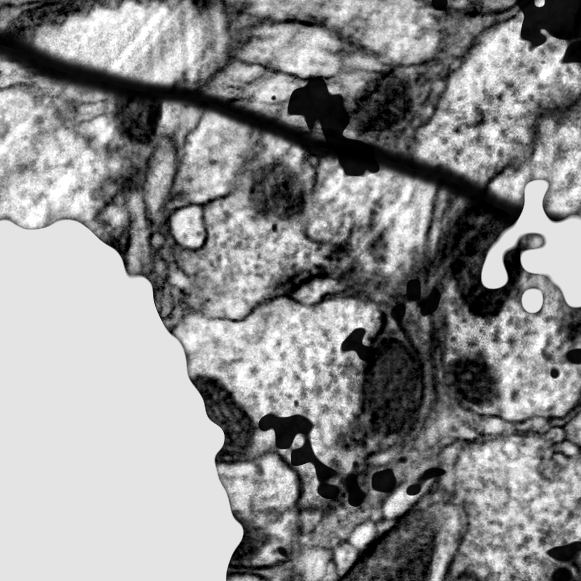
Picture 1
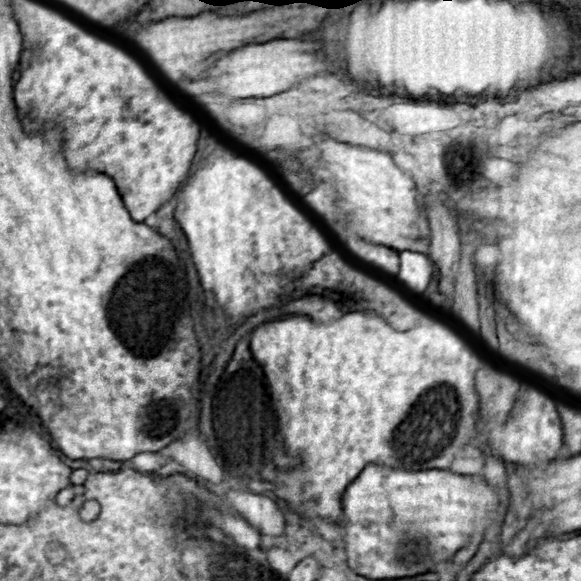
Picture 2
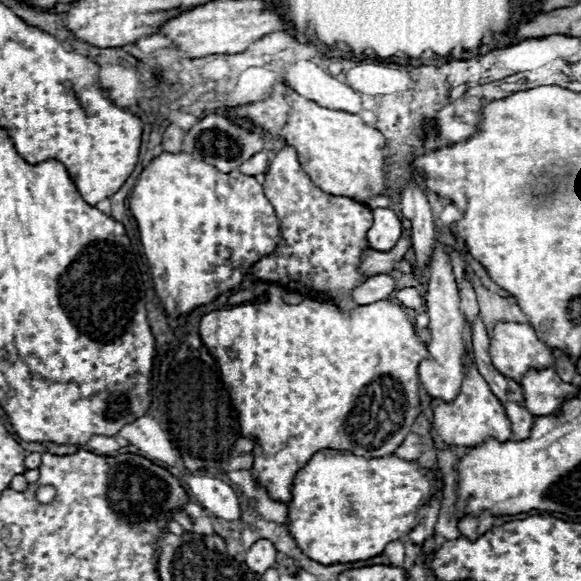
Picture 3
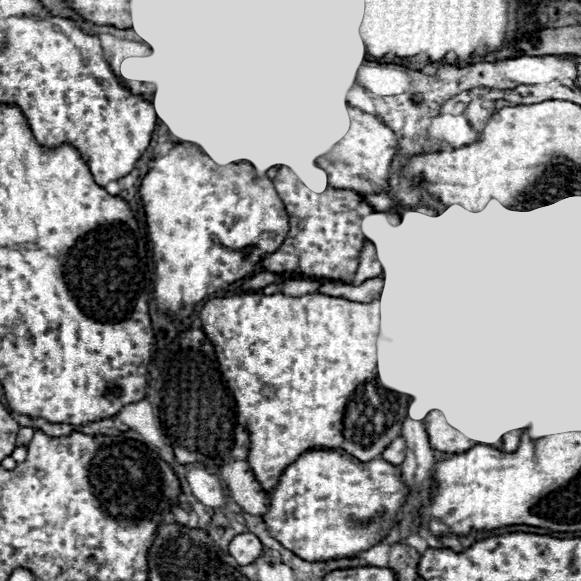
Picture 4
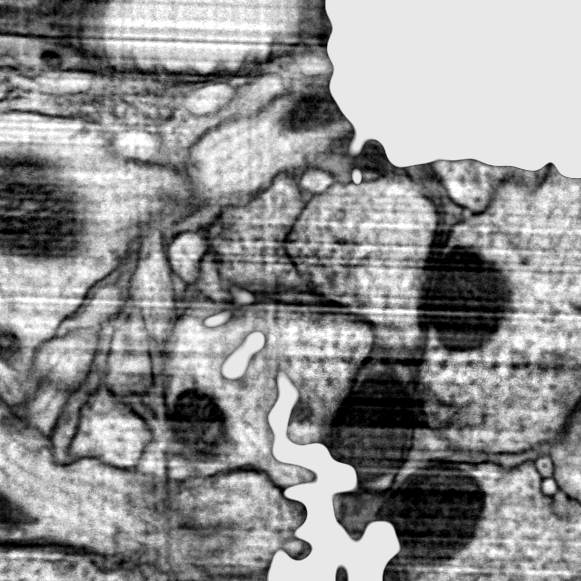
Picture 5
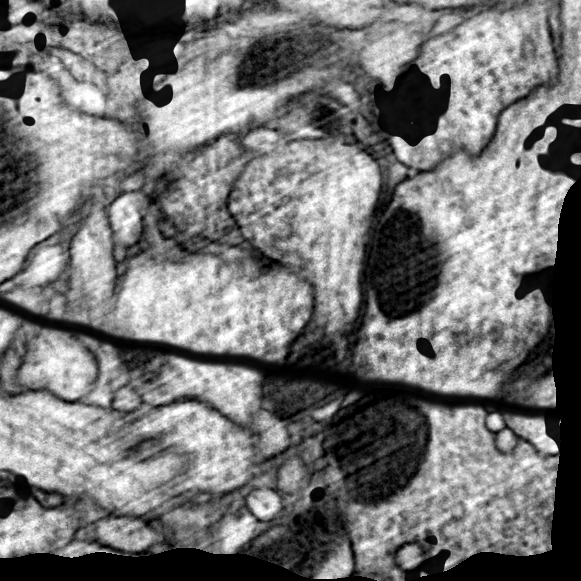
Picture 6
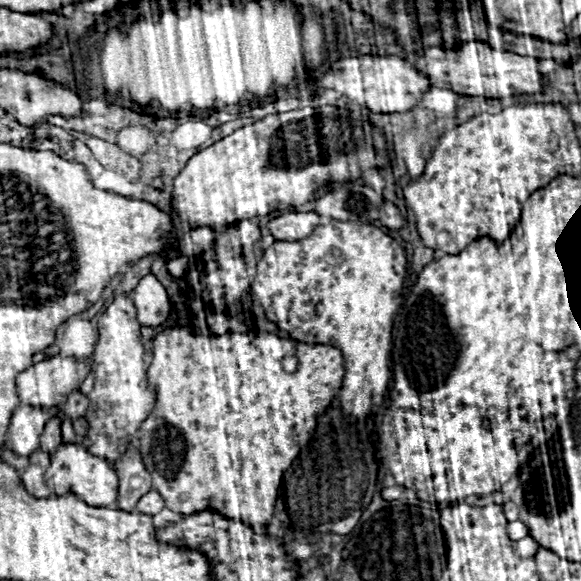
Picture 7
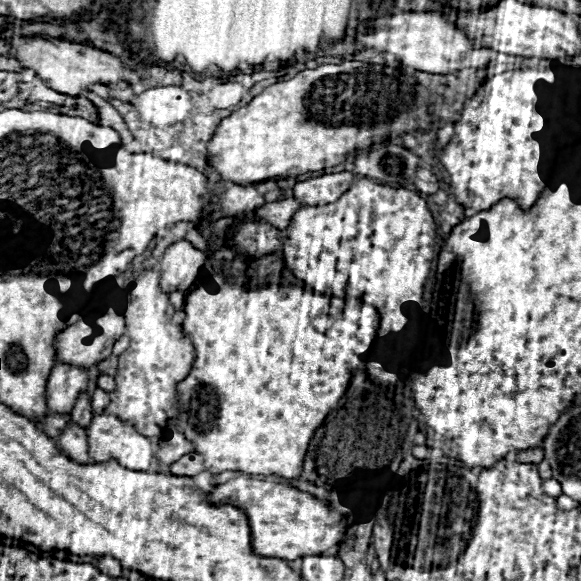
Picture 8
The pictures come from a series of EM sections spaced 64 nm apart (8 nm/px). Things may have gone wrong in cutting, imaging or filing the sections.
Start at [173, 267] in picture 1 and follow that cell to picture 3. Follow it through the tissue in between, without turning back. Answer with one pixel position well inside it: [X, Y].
[378, 287]

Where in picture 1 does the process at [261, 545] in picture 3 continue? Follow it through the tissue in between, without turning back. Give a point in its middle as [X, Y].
[346, 556]

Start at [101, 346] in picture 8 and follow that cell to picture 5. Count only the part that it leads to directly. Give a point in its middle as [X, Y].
[67, 361]

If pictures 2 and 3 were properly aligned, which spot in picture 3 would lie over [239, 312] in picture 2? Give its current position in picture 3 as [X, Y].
[189, 300]

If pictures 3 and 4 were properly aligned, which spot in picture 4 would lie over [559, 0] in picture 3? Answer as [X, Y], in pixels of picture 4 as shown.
[580, 15]

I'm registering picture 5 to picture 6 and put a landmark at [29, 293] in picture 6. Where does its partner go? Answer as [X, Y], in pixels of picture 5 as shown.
[90, 331]

